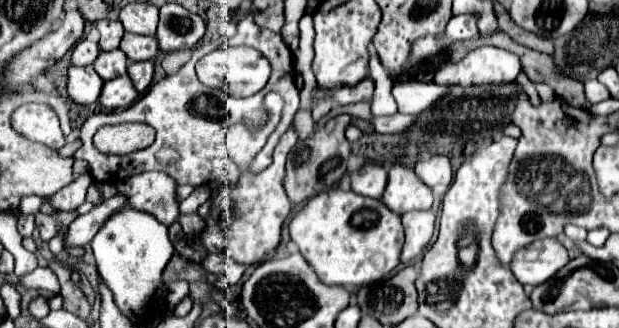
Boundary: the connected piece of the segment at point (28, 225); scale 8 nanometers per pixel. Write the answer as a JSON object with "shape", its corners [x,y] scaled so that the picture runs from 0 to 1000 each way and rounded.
{"shape":[[[32,655],[29,704],[36,723],[48,723],[55,704],[55,655]]]}

